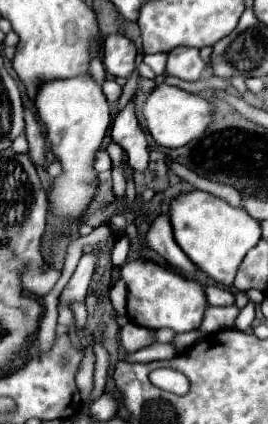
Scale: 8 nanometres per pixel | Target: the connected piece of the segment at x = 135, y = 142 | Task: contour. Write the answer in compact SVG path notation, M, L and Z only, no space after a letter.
M127 104L111 126L111 138L117 142L129 156L129 164L135 172L143 172L149 166L149 152L147 152L147 138L137 122L133 104Z

